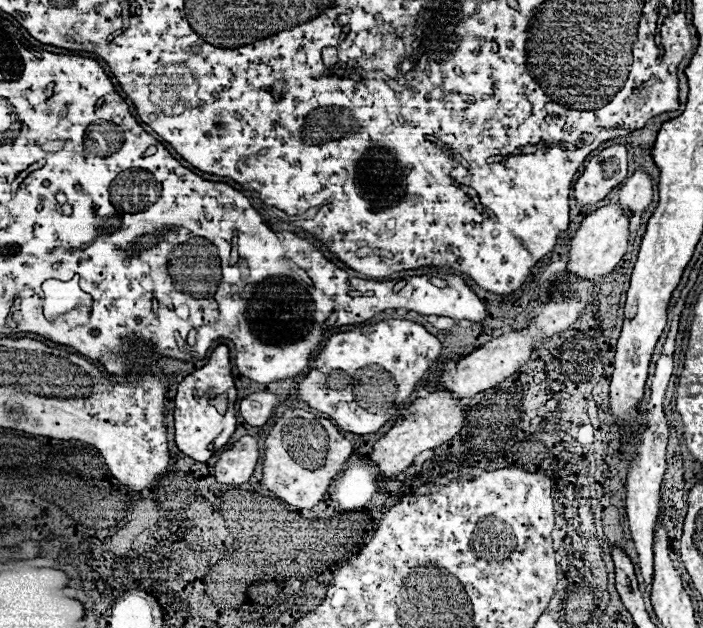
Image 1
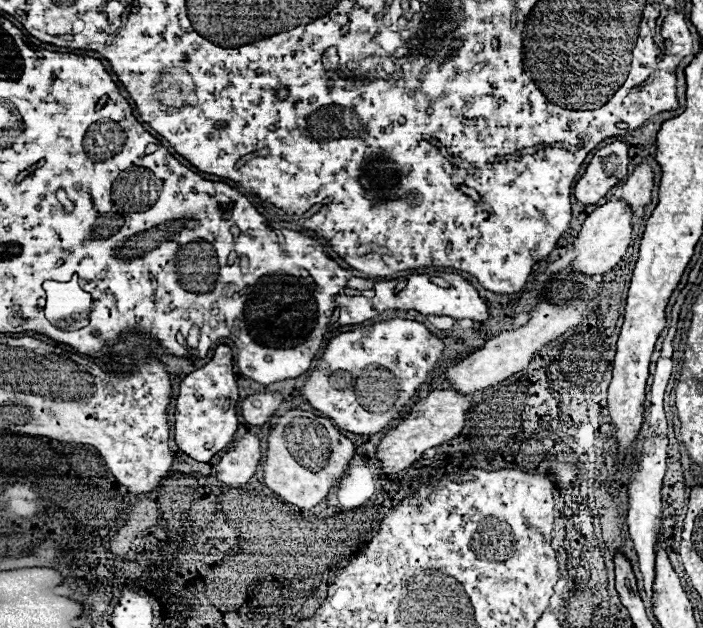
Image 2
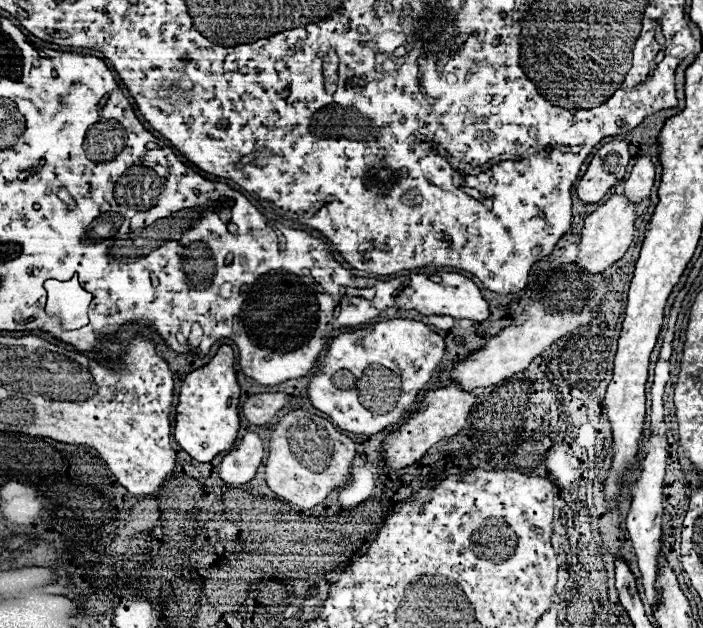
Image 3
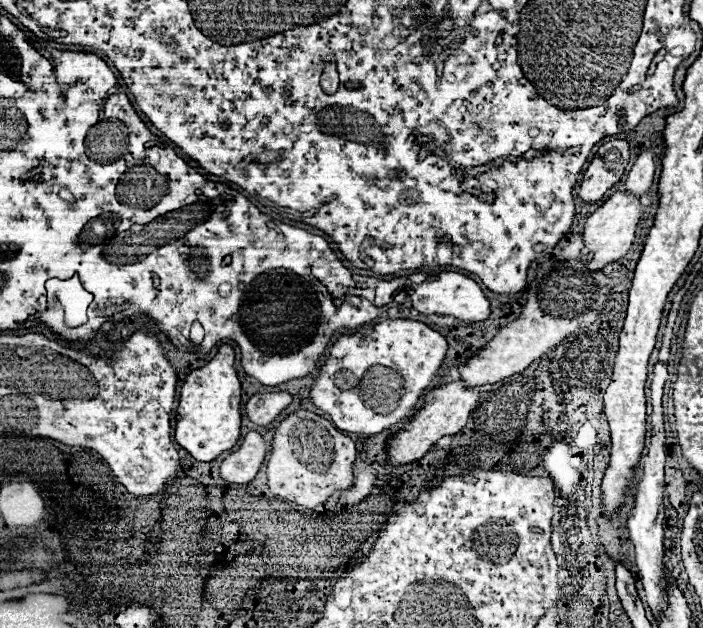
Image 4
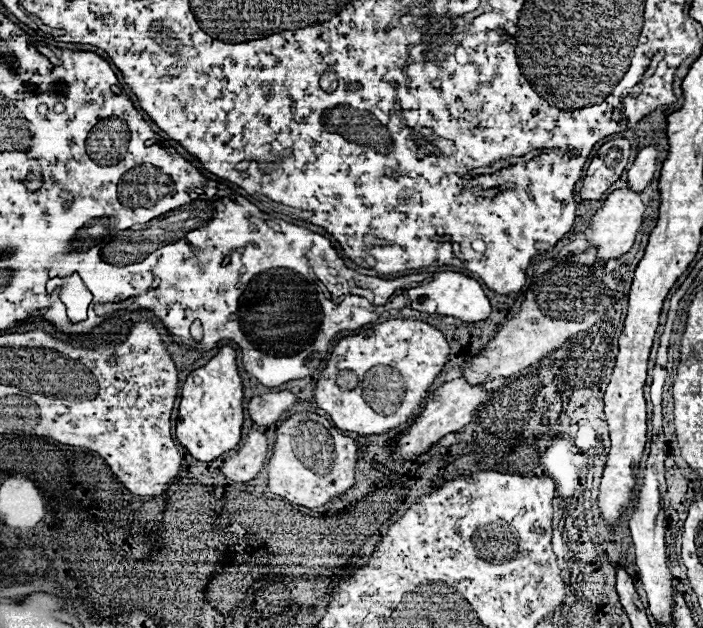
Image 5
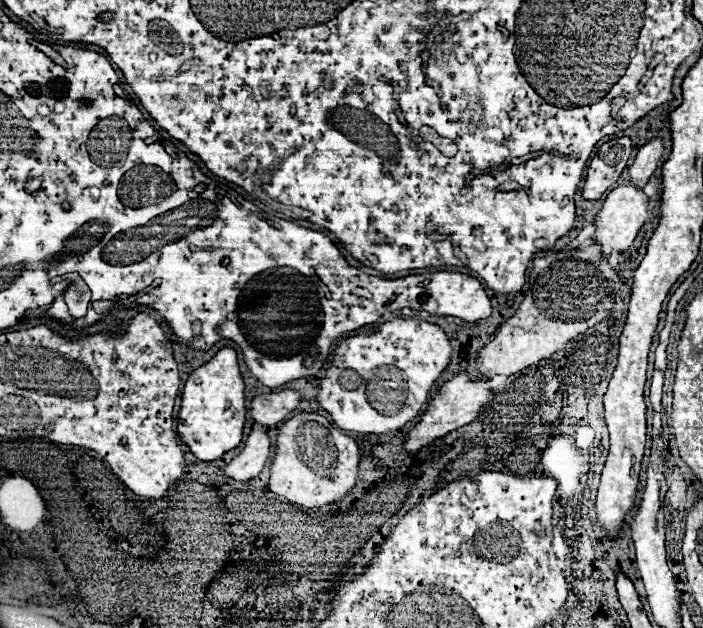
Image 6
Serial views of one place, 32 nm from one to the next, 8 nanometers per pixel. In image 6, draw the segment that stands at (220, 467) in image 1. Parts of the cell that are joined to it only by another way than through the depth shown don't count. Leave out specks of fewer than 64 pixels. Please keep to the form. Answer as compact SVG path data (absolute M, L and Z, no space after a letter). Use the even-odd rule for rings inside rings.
M254 430L246 438L242 452L226 466L226 474L234 480L250 480L264 470L268 460L270 460L270 438L266 432Z

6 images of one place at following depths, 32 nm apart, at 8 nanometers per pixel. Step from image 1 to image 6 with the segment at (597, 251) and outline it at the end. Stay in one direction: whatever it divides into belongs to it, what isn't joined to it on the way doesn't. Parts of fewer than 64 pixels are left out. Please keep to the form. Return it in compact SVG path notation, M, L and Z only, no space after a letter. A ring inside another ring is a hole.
M626 180L622 186L614 188L608 198L604 200L604 206L600 210L600 214L596 214L594 224L600 228L598 234L594 236L594 242L602 244L602 250L606 256L610 256L612 252L622 252L626 248L632 246L634 238L638 236L640 228L644 226L644 222L648 220L648 196L644 194L642 188L634 186L630 180Z

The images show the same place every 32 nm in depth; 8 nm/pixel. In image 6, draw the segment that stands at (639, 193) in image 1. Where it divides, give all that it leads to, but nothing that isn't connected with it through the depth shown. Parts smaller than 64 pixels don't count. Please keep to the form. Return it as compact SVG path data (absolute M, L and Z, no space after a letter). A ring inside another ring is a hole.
M652 138L650 142L646 142L646 144L638 150L638 154L636 154L636 158L634 158L634 164L630 166L630 178L632 178L632 182L634 182L636 186L642 188L642 186L650 180L650 176L652 176L652 174L656 172L656 168L658 168L658 162L660 162L662 154L664 154L662 138Z

